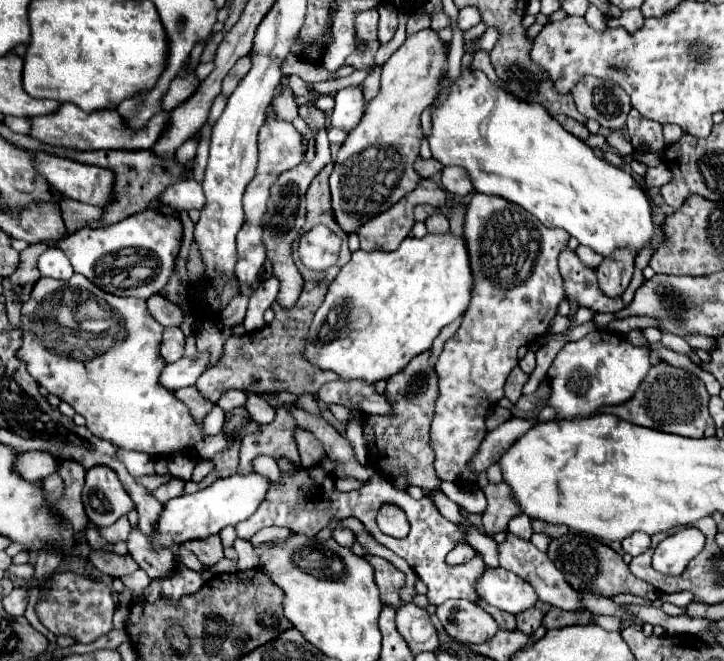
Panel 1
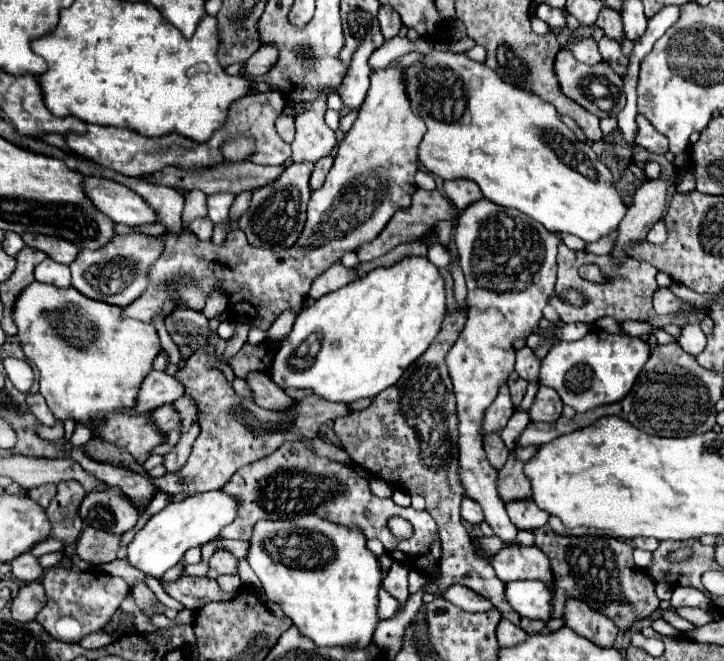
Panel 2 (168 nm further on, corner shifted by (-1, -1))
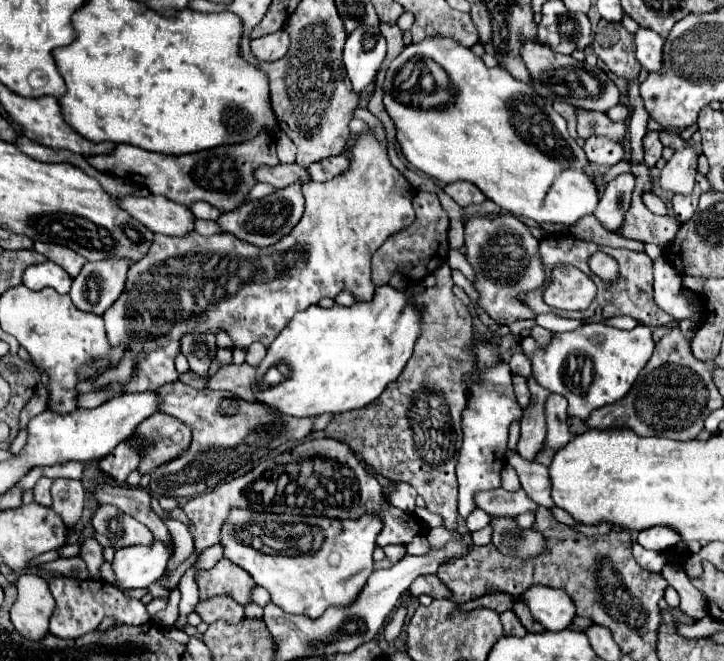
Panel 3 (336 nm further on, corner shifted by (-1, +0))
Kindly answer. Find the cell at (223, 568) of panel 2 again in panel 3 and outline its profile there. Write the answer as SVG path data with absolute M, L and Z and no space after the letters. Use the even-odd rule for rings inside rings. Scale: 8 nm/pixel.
M219 560L211 570L203 570L197 574L197 584L201 598L213 598L217 594L227 594L235 598L239 604L251 602L249 592L255 586L249 572L231 560Z

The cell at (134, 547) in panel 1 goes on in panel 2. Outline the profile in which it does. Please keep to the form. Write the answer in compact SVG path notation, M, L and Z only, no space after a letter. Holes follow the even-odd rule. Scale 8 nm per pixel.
M185 573L179 577L179 581L165 585L165 593L191 611L199 611L209 601L221 603L235 599L235 593L225 593L217 581L207 581L207 577L189 577Z

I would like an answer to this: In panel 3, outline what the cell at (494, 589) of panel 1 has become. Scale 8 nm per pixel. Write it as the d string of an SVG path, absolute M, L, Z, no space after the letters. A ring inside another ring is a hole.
M533 586L527 588L525 594L521 594L521 600L529 608L531 616L545 626L545 630L559 632L567 628L575 616L573 600L557 590L557 588L541 588Z

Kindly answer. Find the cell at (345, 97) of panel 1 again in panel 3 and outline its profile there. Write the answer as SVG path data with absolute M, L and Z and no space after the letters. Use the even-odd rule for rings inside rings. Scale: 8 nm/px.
M359 26L345 42L343 64L353 92L361 94L375 78L385 58L385 38L379 28Z

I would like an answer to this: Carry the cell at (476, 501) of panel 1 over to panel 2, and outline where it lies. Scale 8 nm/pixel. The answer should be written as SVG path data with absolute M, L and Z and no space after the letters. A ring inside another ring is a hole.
M469 497L463 499L461 517L463 517L467 523L471 523L471 525L481 525L481 523L483 523L483 511L481 511L481 507L479 507L473 499L469 499Z

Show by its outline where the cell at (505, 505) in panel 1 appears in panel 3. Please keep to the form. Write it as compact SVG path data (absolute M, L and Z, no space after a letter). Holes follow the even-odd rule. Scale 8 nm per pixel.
M529 378L529 390L531 390L531 404L523 410L521 420L521 438L517 442L517 452L525 460L533 460L535 454L545 444L545 414L543 414L543 402L549 396L549 390L541 388L535 378Z

